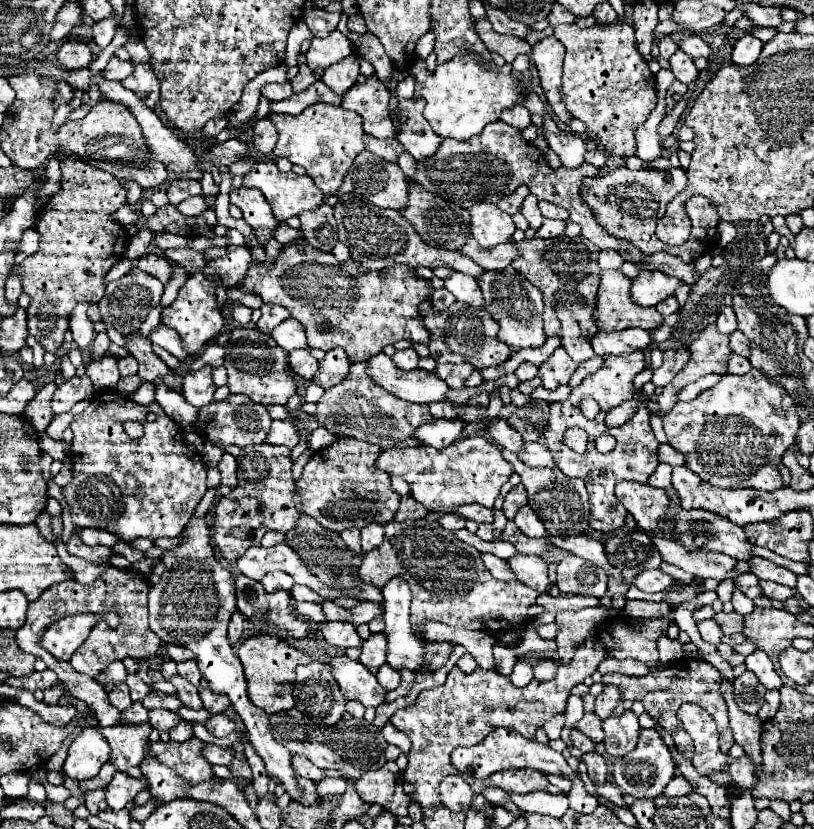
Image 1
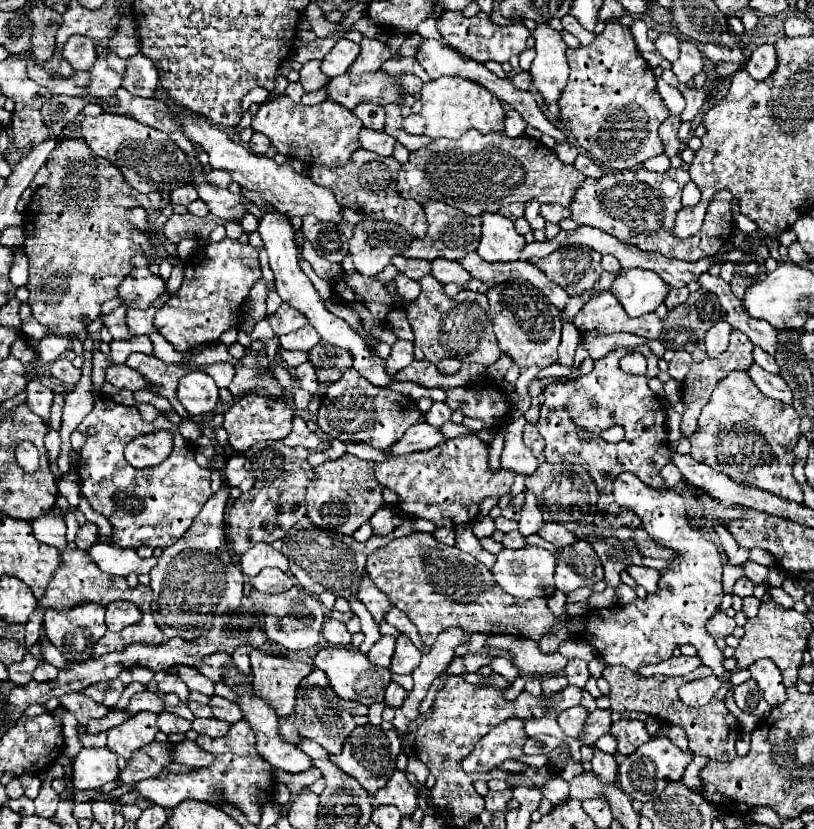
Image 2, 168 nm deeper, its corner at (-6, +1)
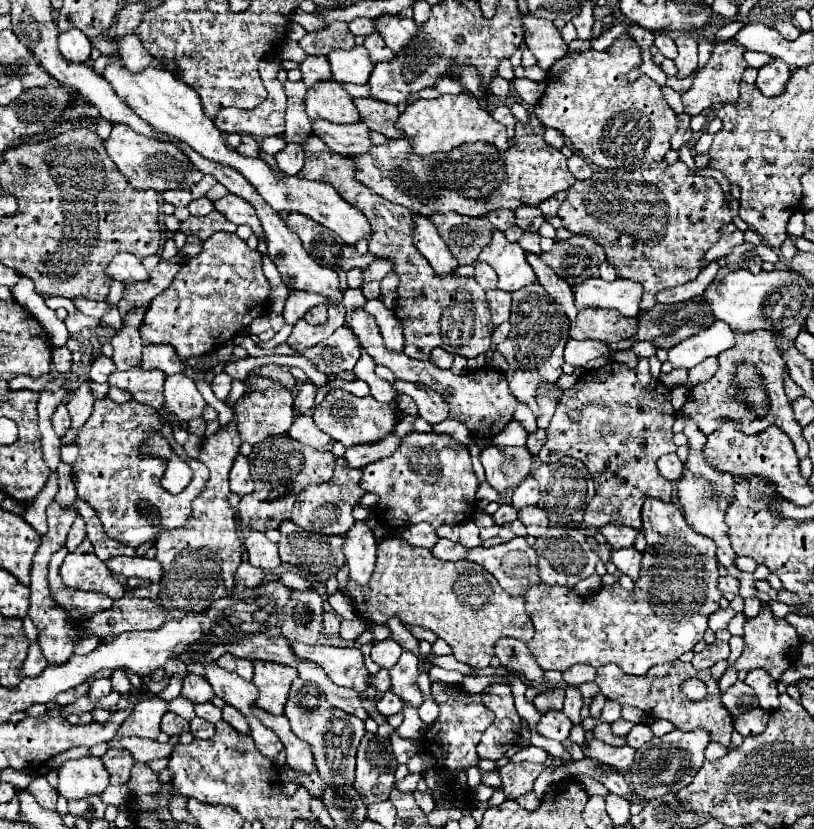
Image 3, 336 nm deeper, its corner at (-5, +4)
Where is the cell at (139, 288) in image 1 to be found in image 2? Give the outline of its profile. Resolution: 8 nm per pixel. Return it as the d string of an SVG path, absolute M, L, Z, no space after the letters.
M132 269L118 287L118 299L126 309L148 309L164 291L164 281L150 269Z

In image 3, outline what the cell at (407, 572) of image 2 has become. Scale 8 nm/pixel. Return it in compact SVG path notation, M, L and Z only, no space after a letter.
M385 538L377 546L377 564L375 564L375 572L369 584L357 586L348 577L344 592L347 598L351 598L359 618L373 624L385 624L389 616L395 616L405 624L423 626L435 632L439 638L443 638L451 646L453 656L459 662L465 662L473 668L489 666L491 658L495 656L495 644L501 638L517 638L517 640L529 642L535 634L531 618L525 614L523 598L511 596L505 590L501 590L497 580L483 566L465 562L465 560L457 560L457 562L439 560L427 548L413 548L405 544L401 538Z

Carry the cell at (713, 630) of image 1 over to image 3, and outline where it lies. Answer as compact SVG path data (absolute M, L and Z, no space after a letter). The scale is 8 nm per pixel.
M733 608L717 610L717 612L713 612L713 614L709 616L709 628L711 628L713 632L723 630L723 628L727 628L727 626L729 626L729 622L731 622L731 618L733 618L733 616L735 616L735 610L733 610Z

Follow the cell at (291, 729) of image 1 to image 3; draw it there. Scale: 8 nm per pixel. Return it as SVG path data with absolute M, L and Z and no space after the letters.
M365 734L357 750L357 794L365 804L383 802L395 786L397 760L391 742L377 734Z

